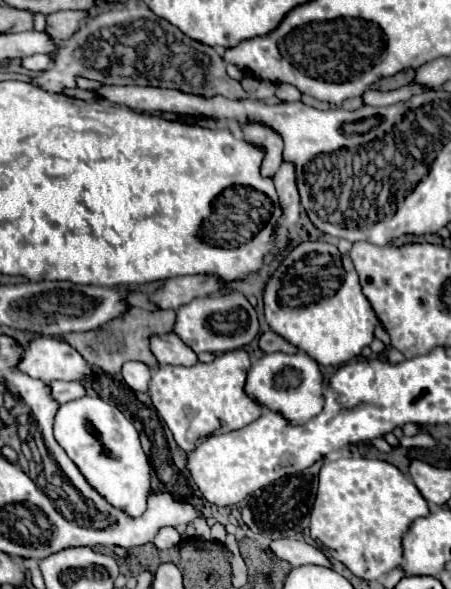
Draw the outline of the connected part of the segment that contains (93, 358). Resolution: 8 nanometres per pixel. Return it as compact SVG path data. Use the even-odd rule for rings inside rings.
M128 306L126 312L118 318L112 318L108 324L96 328L96 330L88 330L88 332L70 332L64 334L62 340L66 344L70 344L88 364L98 366L100 370L104 370L106 374L114 376L120 372L122 364L128 360L140 360L146 362L148 366L158 366L156 360L152 360L152 352L148 352L148 336L150 334L164 334L172 330L176 314L172 310L144 310L138 306ZM148 320L150 320L150 332L148 332ZM134 326L134 332L132 332Z

